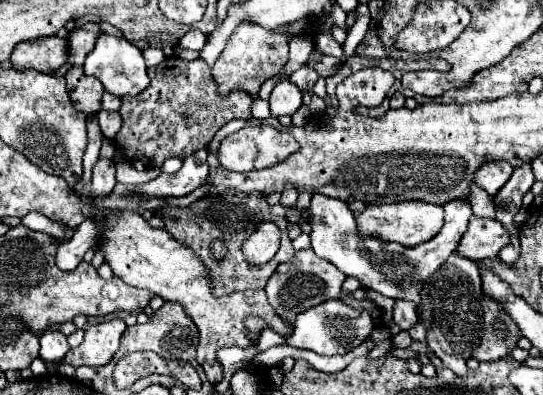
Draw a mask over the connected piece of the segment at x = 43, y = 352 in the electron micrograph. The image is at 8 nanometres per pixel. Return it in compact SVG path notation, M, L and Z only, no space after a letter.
M47 330L41 336L39 356L41 356L43 362L47 362L47 364L59 362L67 352L69 352L69 344L67 344L67 336L65 334L61 334L57 330Z

